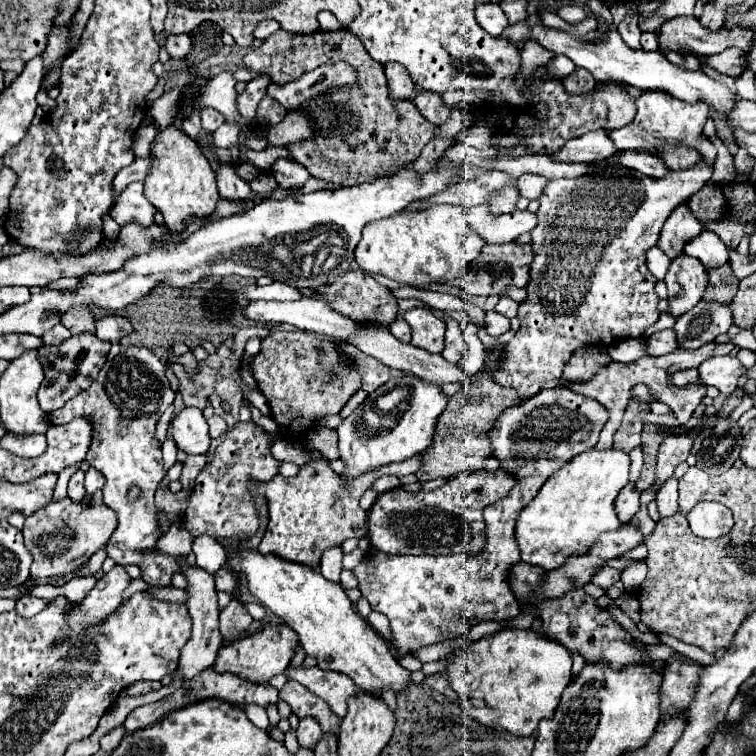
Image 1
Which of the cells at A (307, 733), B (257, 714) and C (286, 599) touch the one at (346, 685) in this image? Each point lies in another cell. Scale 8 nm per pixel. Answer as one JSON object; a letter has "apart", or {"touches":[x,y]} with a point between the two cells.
{"A":"apart","B":"apart","C":{"touches":[341,673]}}

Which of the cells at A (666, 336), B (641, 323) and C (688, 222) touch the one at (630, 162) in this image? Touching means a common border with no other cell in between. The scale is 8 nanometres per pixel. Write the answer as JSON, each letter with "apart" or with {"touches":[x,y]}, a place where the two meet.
{"A":"apart","B":{"touches":[641,172]},"C":"apart"}

